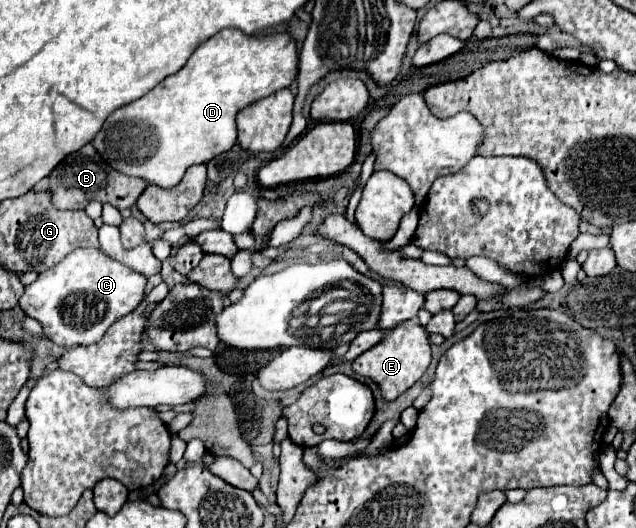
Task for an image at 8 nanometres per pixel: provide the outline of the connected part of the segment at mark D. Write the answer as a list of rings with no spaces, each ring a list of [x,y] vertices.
[[[221,30],[201,42],[179,72],[167,76],[139,100],[117,108],[93,138],[93,146],[117,172],[143,178],[161,188],[173,188],[181,182],[189,166],[209,162],[213,156],[227,152],[235,144],[237,112],[281,88],[287,88],[297,76],[297,62],[297,46],[287,34],[245,36],[239,30]]]

